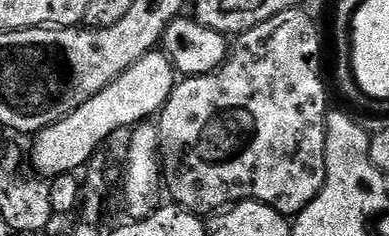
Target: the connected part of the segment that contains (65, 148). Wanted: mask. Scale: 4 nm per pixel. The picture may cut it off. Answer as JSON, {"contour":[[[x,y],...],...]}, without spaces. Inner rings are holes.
{"contour":[[[156,50],[145,54],[125,74],[121,74],[105,90],[93,94],[85,106],[77,106],[73,114],[53,122],[53,126],[43,128],[34,137],[35,145],[29,152],[29,164],[43,178],[69,176],[86,169],[99,148],[114,132],[122,128],[134,129],[136,126],[150,121],[171,97],[177,83],[177,73],[171,60],[163,51]],[[152,115],[152,116],[151,116]],[[99,148],[99,149],[98,149]],[[80,168],[80,170],[78,169]]]}

